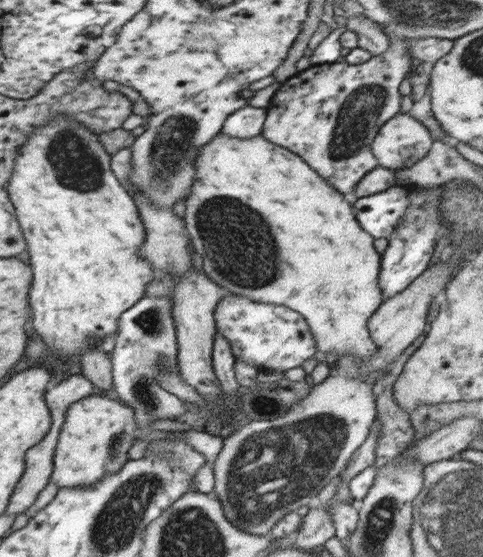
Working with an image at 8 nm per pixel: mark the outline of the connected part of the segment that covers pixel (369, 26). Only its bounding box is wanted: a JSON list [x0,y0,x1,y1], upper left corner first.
[347,16,390,56]

